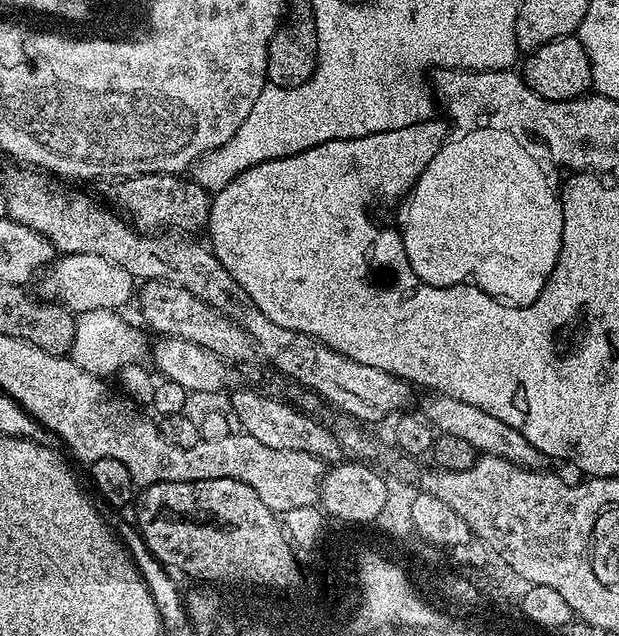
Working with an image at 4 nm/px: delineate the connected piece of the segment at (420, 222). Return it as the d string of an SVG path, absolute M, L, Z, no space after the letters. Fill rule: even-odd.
M469 129L456 136L460 137L454 138L453 141L445 140L441 144L438 155L434 155L434 159L430 159L430 163L426 163L426 171L422 171L422 175L407 194L407 197L412 200L412 207L405 216L407 230L404 234L407 236L411 265L419 271L420 277L425 283L438 289L471 283L486 295L493 297L495 301L507 303L513 307L532 305L538 299L545 283L548 282L548 277L554 271L562 247L562 227L564 226L562 207L564 203L561 194L557 190L556 193L552 190L552 185L548 182L543 167L536 162L535 155L523 145L525 142L521 138L510 135L506 131L490 131L489 129Z

